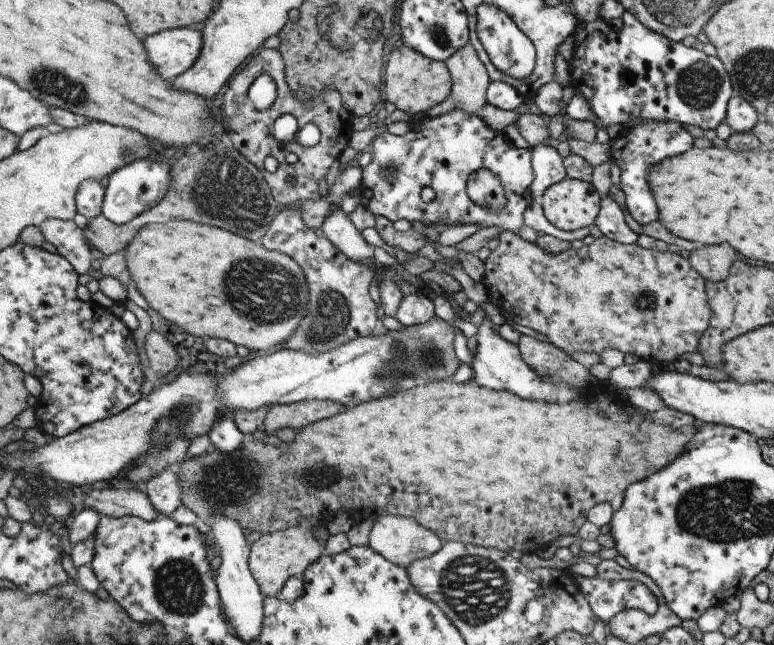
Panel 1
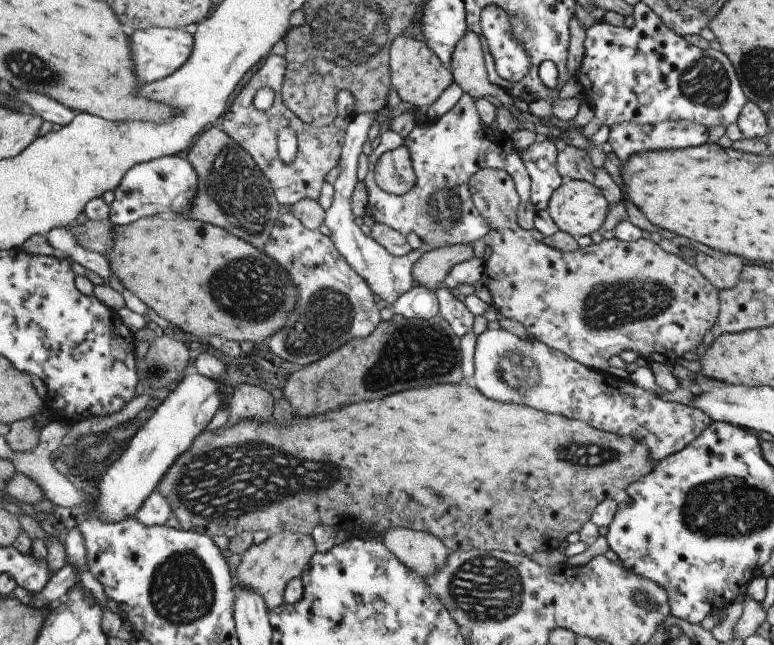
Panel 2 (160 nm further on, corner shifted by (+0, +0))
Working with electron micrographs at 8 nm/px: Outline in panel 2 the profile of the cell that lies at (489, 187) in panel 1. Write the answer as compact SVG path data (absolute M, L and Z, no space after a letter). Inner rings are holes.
M479 169L467 180L467 190L469 190L471 207L485 219L489 225L489 230L482 236L483 244L491 250L489 258L484 260L483 274L481 274L481 284L487 287L489 291L492 306L500 312L505 318L513 319L519 322L526 330L527 334L533 339L540 340L553 350L561 351L566 357L575 362L581 363L590 369L596 371L609 371L609 358L618 356L623 351L635 351L648 363L656 362L666 364L668 367L677 364L681 355L687 351L700 351L701 339L703 334L709 330L716 321L718 315L718 289L716 289L695 267L689 266L685 259L664 252L657 243L650 239L639 237L633 242L623 242L613 239L603 239L599 243L591 243L584 248L578 248L571 252L561 252L543 244L543 241L537 241L530 235L528 230L521 228L517 224L517 212L520 198L512 178L503 169Z

